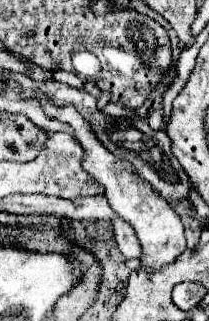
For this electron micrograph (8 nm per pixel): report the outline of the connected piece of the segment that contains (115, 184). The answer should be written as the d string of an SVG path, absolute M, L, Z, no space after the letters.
M24 91L22 97L38 97L38 101L44 105L46 115L56 117L74 129L76 139L80 141L82 149L86 151L84 169L96 179L96 183L100 183L106 189L104 195L106 195L110 207L114 209L114 213L118 217L122 217L126 223L130 223L132 229L136 231L136 237L142 245L142 255L138 257L140 269L154 273L154 271L160 271L160 269L172 265L178 259L178 255L182 255L182 251L186 249L184 225L180 221L180 215L160 195L156 195L156 191L152 191L152 187L148 187L148 183L144 183L140 177L136 177L132 173L132 165L120 161L118 157L114 157L110 151L106 151L100 145L100 141L92 135L88 121L84 121L84 117L74 111L74 107L56 107L46 99L44 93L36 95L34 91Z

